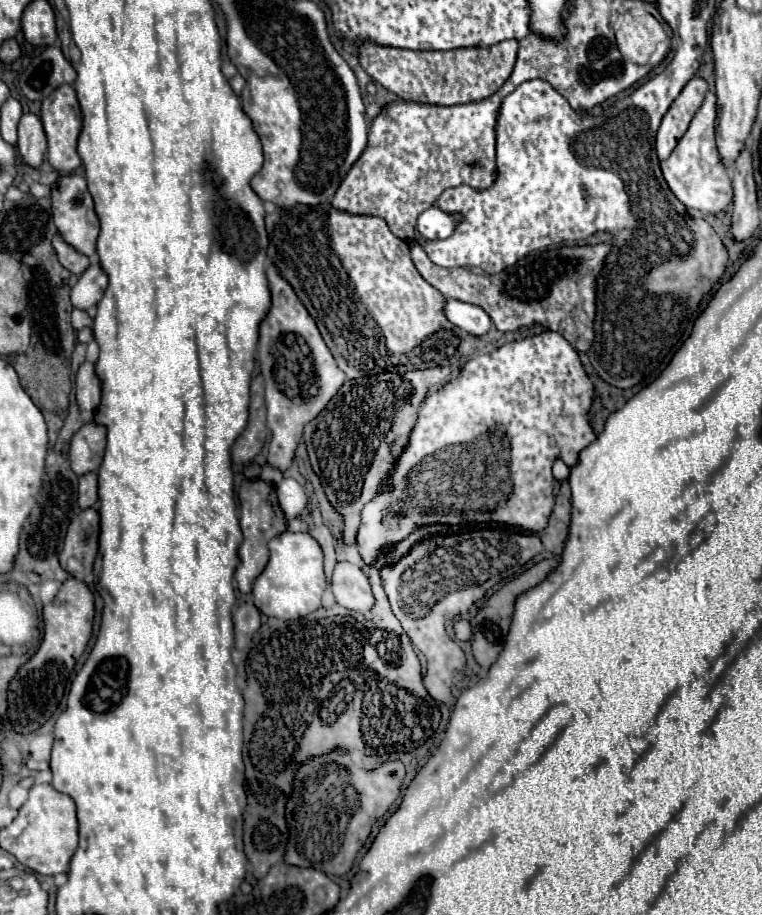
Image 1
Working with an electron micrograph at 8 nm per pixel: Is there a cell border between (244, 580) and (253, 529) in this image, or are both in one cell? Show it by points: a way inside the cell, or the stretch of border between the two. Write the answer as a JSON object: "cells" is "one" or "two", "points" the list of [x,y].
{"cells":"one","points":[[242,577],[247,572],[247,559]]}

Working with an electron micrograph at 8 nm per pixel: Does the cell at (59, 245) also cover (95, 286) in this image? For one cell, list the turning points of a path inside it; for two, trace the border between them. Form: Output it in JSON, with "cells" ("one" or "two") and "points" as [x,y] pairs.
{"cells":"two","points":[[78,277],[82,275],[82,273],[86,271],[88,267],[90,267],[92,261]]}

